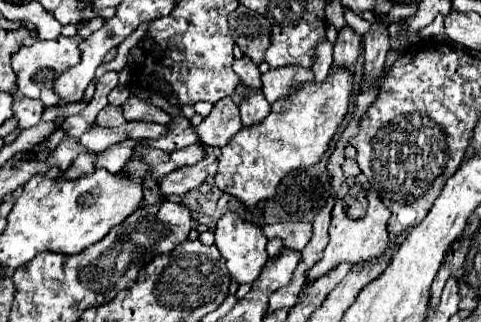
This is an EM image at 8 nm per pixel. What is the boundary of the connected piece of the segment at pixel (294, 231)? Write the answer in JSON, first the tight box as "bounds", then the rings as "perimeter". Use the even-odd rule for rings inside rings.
{"bounds":[263,222,311,252],"perimeter":[[[295,222],[271,224],[271,226],[263,226],[263,230],[265,230],[267,238],[279,236],[283,240],[285,248],[297,250],[297,252],[301,252],[305,248],[305,244],[309,242],[309,236],[311,236],[309,224],[295,224]]]}

